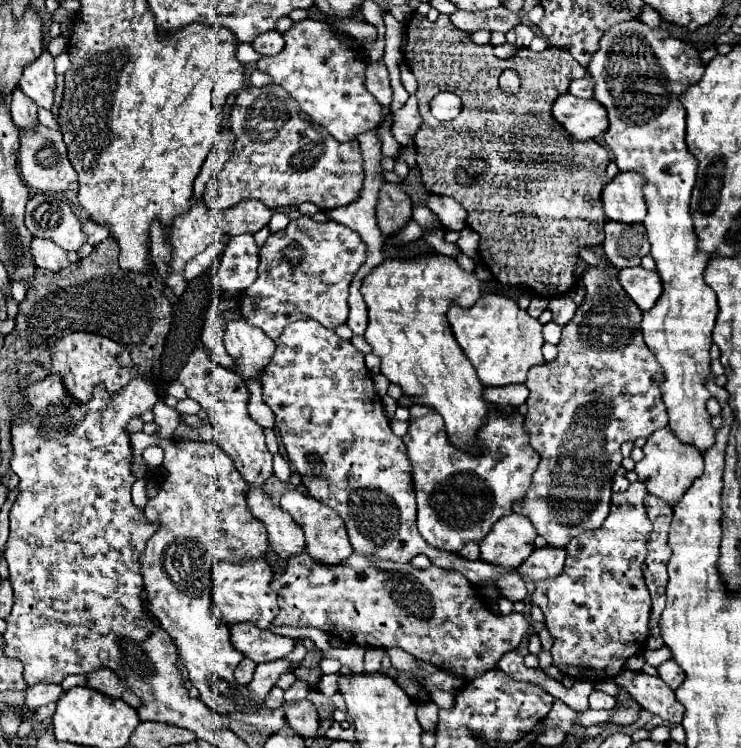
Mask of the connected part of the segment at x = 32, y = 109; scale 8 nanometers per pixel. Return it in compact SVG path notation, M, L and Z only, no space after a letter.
M16 89L12 93L10 115L12 115L14 125L20 131L32 131L38 125L38 107L30 99L24 99L24 95L22 95L20 89Z

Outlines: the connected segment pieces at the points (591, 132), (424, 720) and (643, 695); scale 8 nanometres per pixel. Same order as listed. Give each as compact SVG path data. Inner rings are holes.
M564 93L554 101L552 113L576 141L594 139L608 129L608 115L596 99L578 99Z
M432 701L420 703L418 705L418 721L424 731L434 731L436 723L438 723L438 707Z
M624 669L614 681L620 687L624 687L642 705L642 709L662 717L672 725L682 723L684 705L674 697L674 691L666 687L666 683L660 677L650 677L642 671L636 673L636 671Z

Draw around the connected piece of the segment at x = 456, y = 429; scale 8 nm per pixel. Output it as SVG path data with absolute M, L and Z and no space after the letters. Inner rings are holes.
M430 255L418 259L386 259L382 267L376 267L364 283L362 295L368 305L368 329L364 333L366 341L372 345L372 353L382 361L382 375L396 383L404 395L412 399L412 405L424 405L434 409L444 419L444 427L448 433L448 441L466 453L476 453L480 449L478 429L486 423L488 403L484 401L484 385L476 379L476 371L460 355L460 347L456 347L456 339L452 339L452 331L446 321L446 311L452 303L458 307L472 307L480 299L480 281L474 273L468 273L458 267L458 263L446 255Z

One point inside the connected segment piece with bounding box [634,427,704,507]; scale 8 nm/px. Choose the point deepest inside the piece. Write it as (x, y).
(669, 467)

